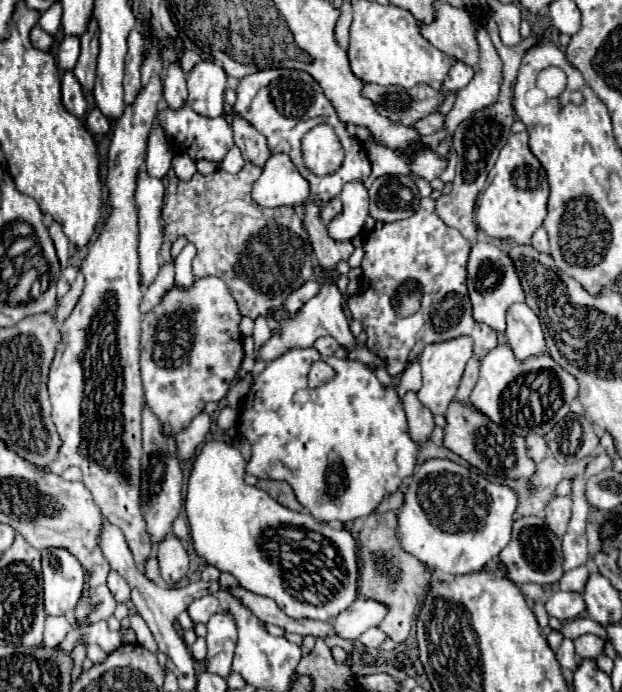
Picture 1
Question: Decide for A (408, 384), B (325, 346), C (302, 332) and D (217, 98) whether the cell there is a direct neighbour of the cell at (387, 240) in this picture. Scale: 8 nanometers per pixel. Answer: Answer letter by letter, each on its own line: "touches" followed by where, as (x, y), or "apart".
A: touches (406, 367)
B: apart
C: touches (378, 354)
D: apart

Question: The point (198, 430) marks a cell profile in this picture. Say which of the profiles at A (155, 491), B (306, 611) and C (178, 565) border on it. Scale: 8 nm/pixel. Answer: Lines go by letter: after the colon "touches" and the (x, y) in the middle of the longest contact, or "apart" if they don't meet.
A: touches (176, 452)
B: touches (199, 448)
C: apart

